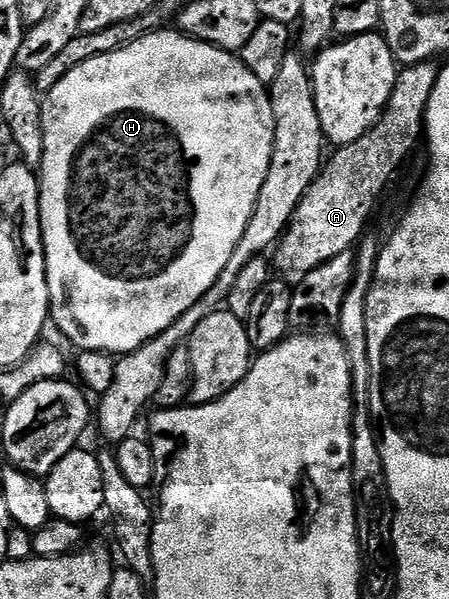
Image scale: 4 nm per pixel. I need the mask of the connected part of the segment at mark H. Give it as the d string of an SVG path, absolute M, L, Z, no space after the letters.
M169 30L152 31L125 47L75 65L44 96L41 105L41 239L45 242L49 313L52 326L57 326L74 343L74 348L83 351L107 351L114 357L123 356L166 331L180 315L191 309L191 305L198 303L209 292L211 285L215 285L219 273L223 273L223 265L231 261L231 253L235 253L235 245L239 245L243 229L247 229L247 221L251 221L259 189L263 189L263 181L271 165L275 121L266 84L261 83L255 73L248 71L234 52L191 39L181 34L180 30Z

